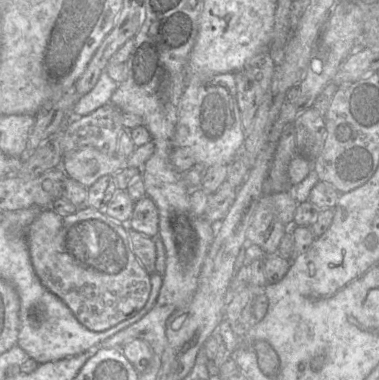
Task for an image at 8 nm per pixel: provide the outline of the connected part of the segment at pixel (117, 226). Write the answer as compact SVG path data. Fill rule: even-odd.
M83 206L68 215L44 208L26 229L31 262L42 285L59 297L83 326L94 332L106 331L135 316L145 306L151 292L151 274L134 254L127 227L103 210Z

